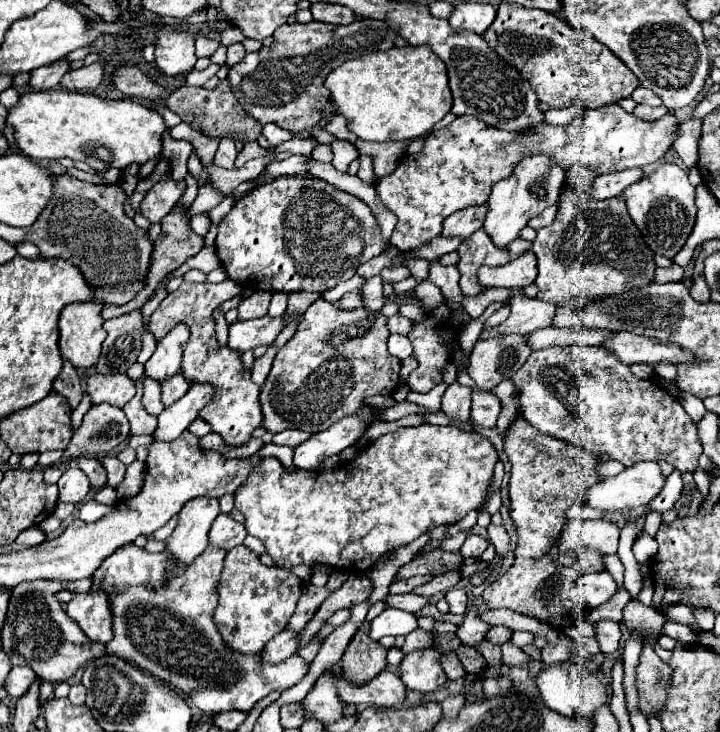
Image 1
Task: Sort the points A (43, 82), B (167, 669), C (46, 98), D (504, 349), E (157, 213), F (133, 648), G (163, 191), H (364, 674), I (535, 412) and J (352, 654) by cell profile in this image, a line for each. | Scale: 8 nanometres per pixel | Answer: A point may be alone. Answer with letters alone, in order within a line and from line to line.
A
B F
C
D
E G
H J
I

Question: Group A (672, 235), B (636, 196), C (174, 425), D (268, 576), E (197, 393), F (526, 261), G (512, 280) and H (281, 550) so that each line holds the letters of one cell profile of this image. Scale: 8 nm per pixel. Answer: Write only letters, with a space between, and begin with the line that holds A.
A B
C E
D
F G
H

